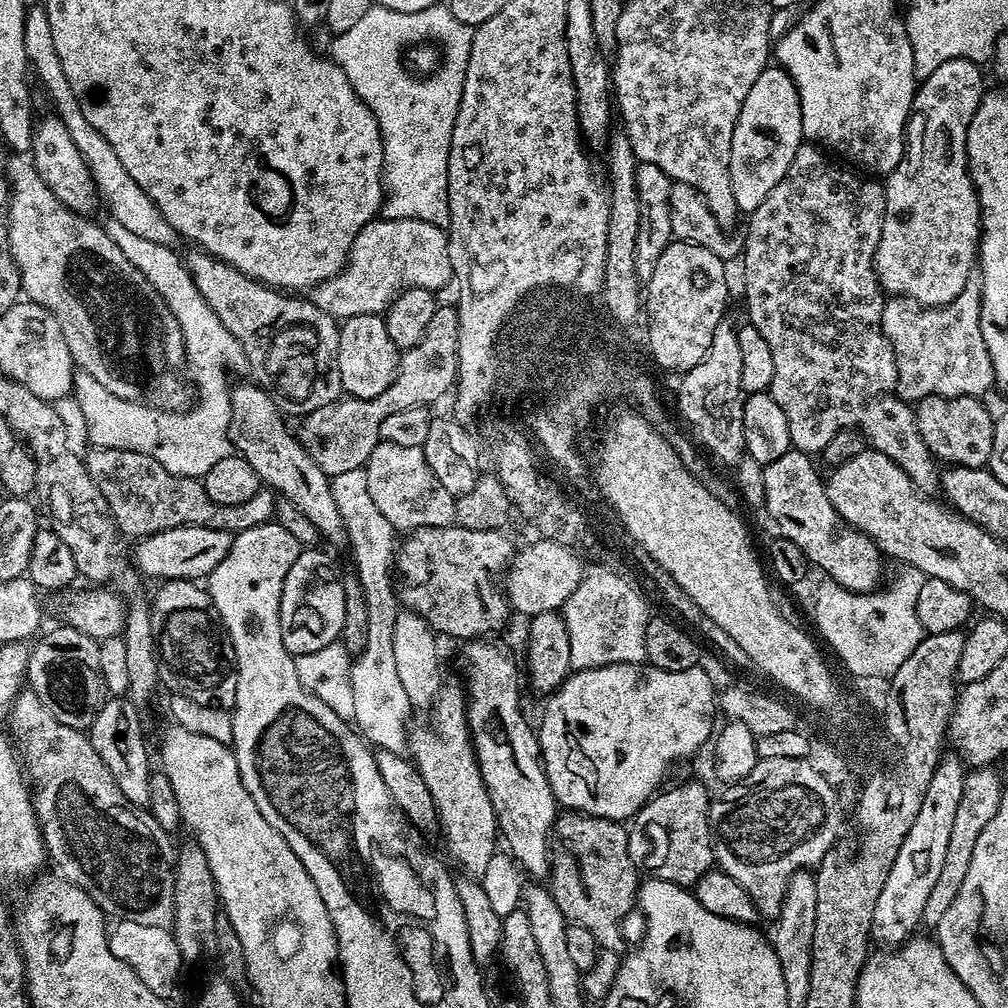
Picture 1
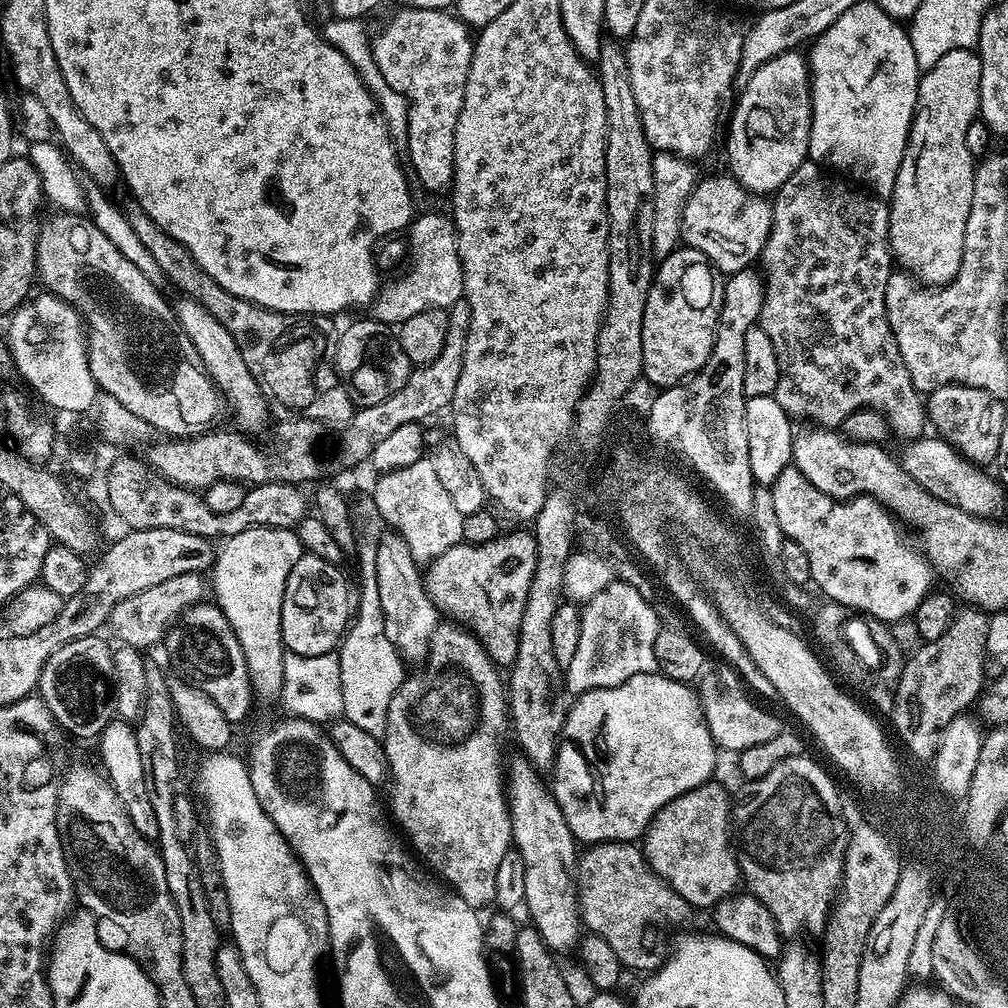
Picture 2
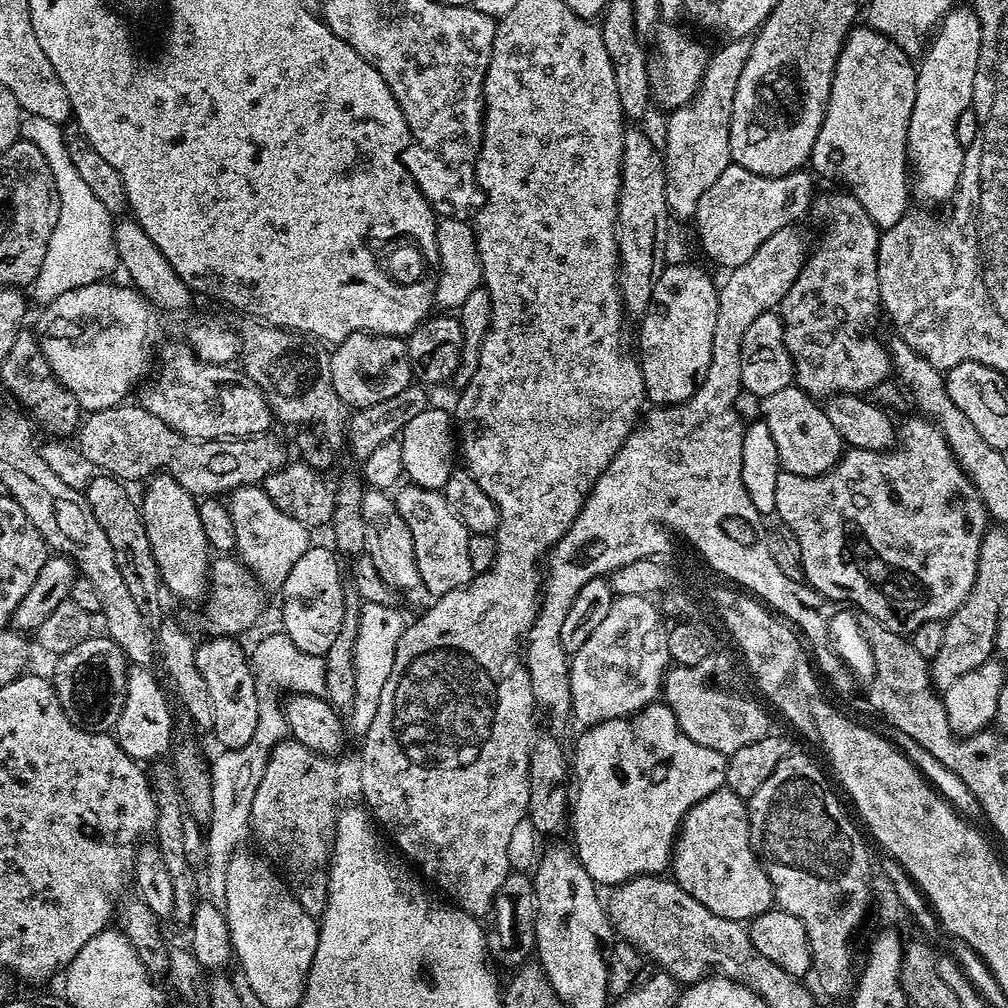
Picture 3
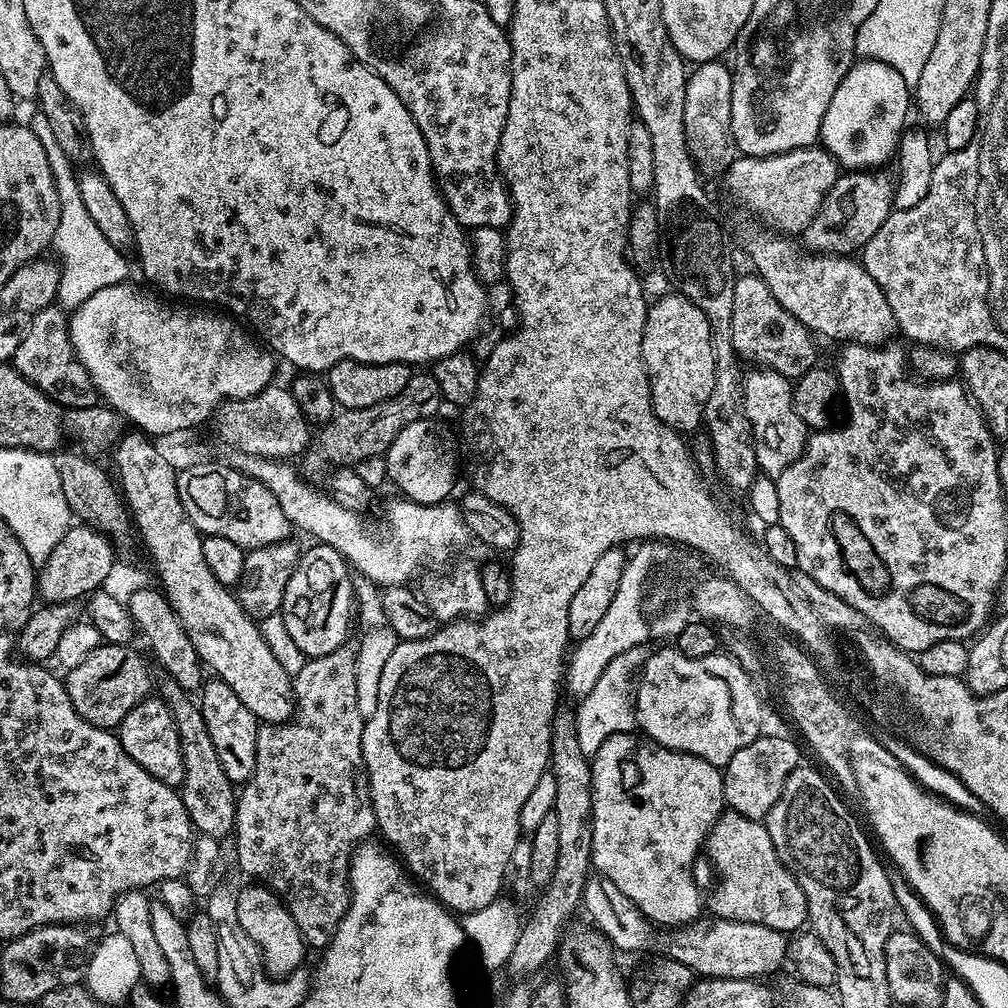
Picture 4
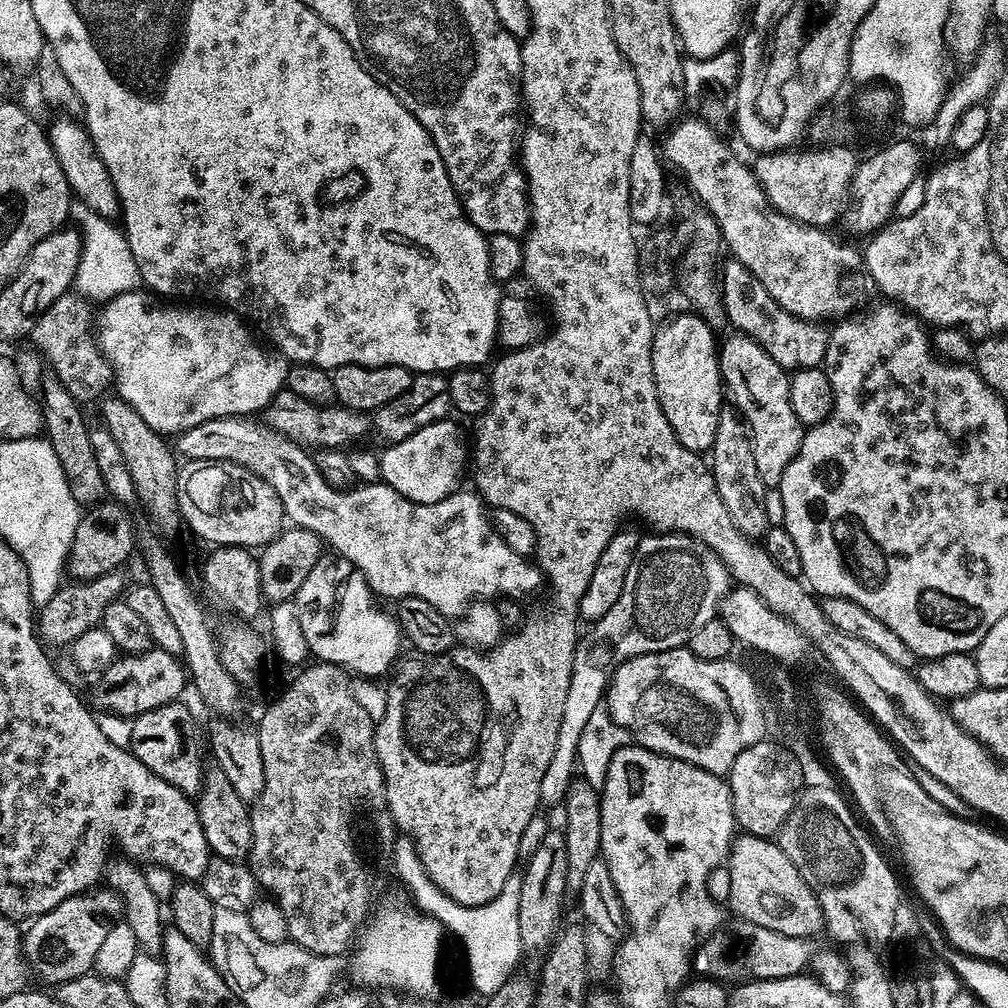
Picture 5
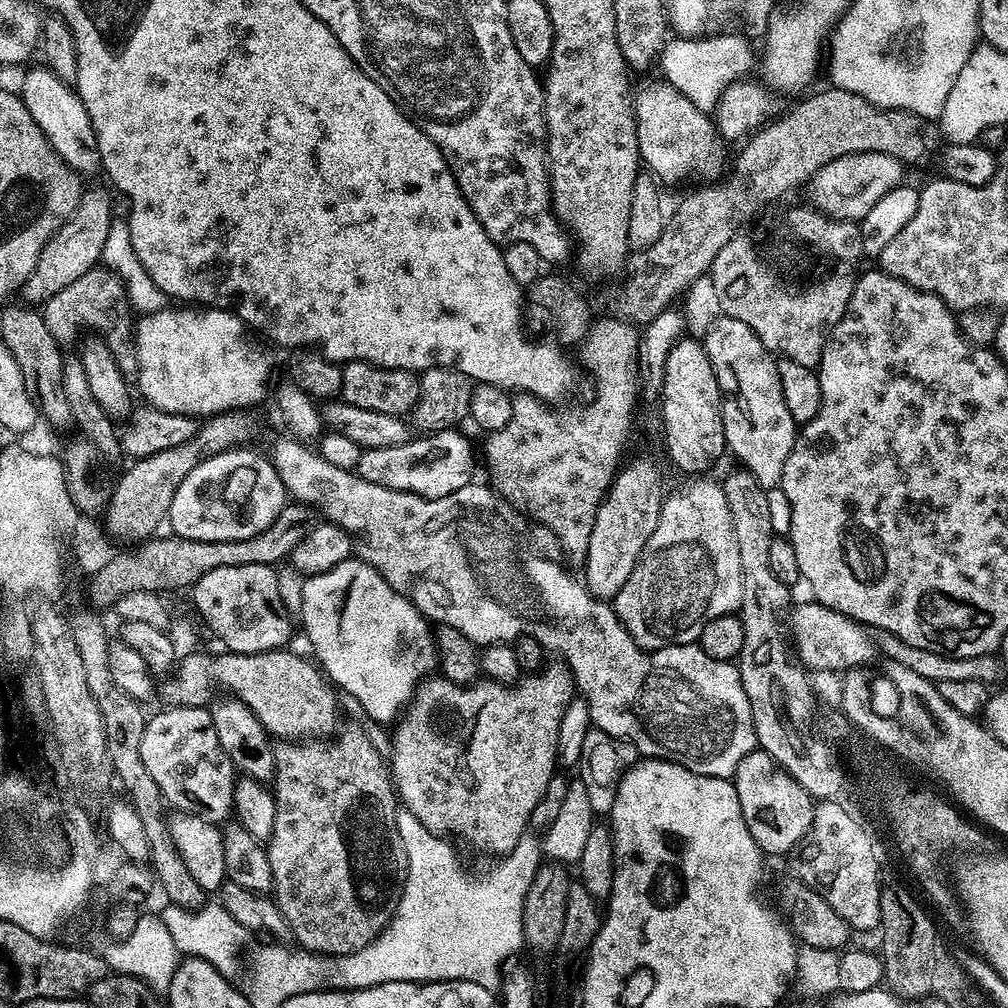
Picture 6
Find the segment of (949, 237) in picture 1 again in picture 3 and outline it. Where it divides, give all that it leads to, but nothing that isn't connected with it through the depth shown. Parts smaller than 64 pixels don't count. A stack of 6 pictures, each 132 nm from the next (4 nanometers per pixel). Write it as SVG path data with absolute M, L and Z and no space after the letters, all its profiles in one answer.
M971 7L948 9L938 31L931 37L916 70L916 93L914 106L908 123L908 158L914 169L914 196L924 204L947 205L956 195L960 175L964 169L965 145L958 138L956 127L958 118L972 107L974 94L974 74L978 70L978 54L982 46L982 30Z

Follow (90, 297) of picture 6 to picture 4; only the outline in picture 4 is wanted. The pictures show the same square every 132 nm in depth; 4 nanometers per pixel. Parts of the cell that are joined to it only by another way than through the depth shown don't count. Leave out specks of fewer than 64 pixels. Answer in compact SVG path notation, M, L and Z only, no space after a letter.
M59 306L38 310L22 342L18 342L18 350L14 350L10 363L31 384L38 386L42 394L46 394L63 408L94 408L98 404L98 393L86 366L82 366L70 342L68 322L65 309Z

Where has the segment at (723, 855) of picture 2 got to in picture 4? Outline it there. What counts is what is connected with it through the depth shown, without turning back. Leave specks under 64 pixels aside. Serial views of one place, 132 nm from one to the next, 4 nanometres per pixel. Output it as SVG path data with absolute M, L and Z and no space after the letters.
M731 810L721 812L720 817L708 832L706 856L716 871L716 889L712 892L713 917L738 922L754 922L758 926L770 926L785 934L795 934L805 927L808 920L808 903L806 894L802 894L802 886L786 870L786 866L778 858L774 850L774 842L770 842L767 823L751 820Z

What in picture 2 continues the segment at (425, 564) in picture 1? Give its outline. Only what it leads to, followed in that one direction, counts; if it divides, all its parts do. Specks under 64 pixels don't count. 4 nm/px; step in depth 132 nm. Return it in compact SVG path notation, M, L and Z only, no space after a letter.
M531 531L528 532L510 532L506 536L498 534L490 542L486 544L466 544L459 543L448 550L446 554L442 554L434 561L433 564L427 565L426 571L423 573L425 590L428 591L429 597L443 613L445 617L453 618L455 621L461 622L473 635L480 639L480 644L488 651L488 656L496 663L496 667L501 670L511 669L512 663L518 658L518 640L520 638L520 627L522 626L522 616L526 610L527 598L530 594L530 586L534 578L536 570L536 537Z

